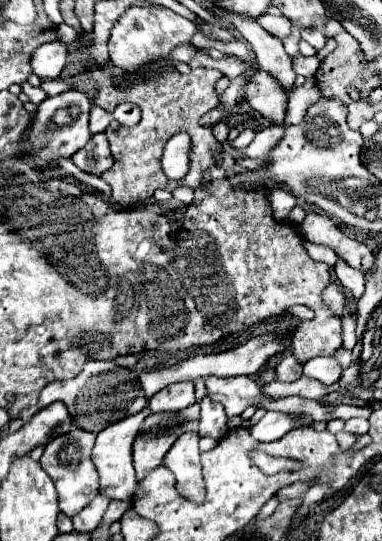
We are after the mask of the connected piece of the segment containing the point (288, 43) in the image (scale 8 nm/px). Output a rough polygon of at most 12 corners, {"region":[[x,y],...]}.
{"region":[[292,24],[290,36],[284,40],[284,48],[290,58],[298,54],[300,28]]}

